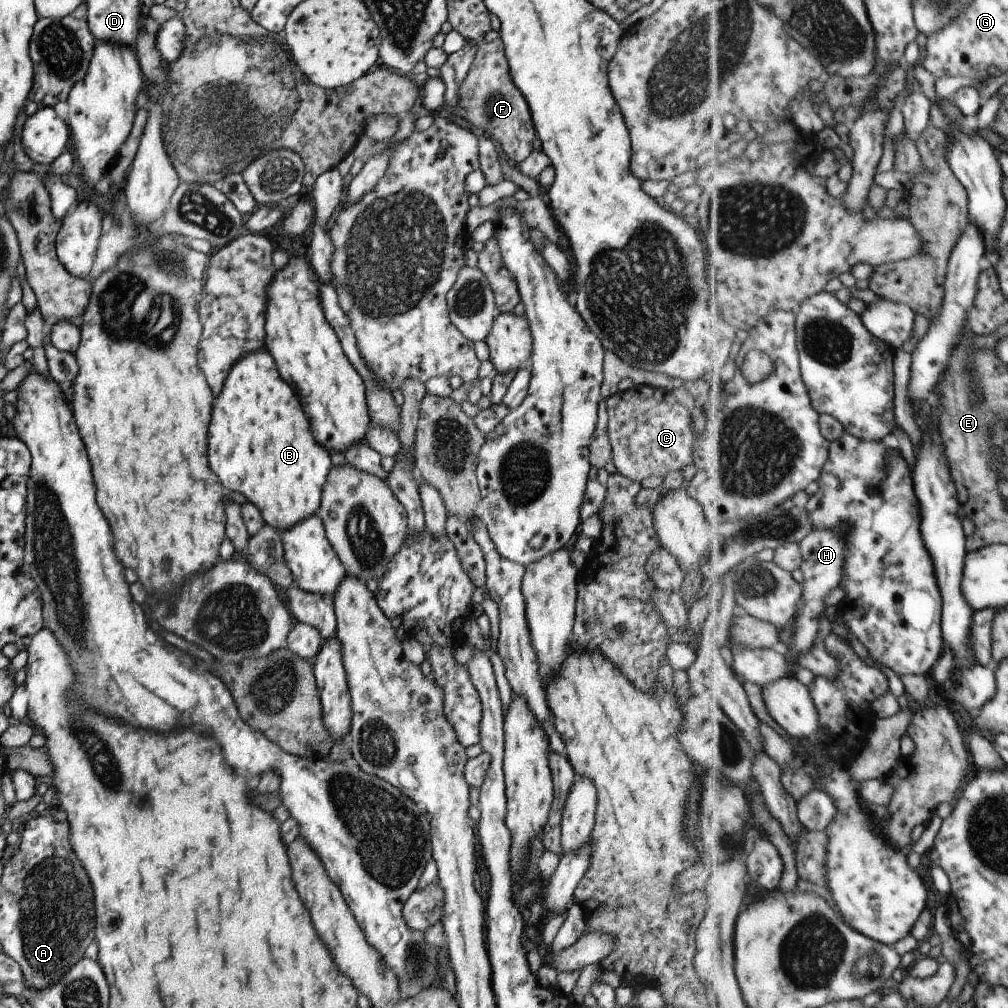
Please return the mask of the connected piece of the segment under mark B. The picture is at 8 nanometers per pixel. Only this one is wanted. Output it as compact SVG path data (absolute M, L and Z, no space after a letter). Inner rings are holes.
M266 349L246 354L227 375L222 393L215 398L208 430L208 462L218 474L224 490L236 490L246 497L262 516L265 525L278 532L290 530L298 522L317 515L323 487L333 468L331 454L312 434L293 388L281 378Z

